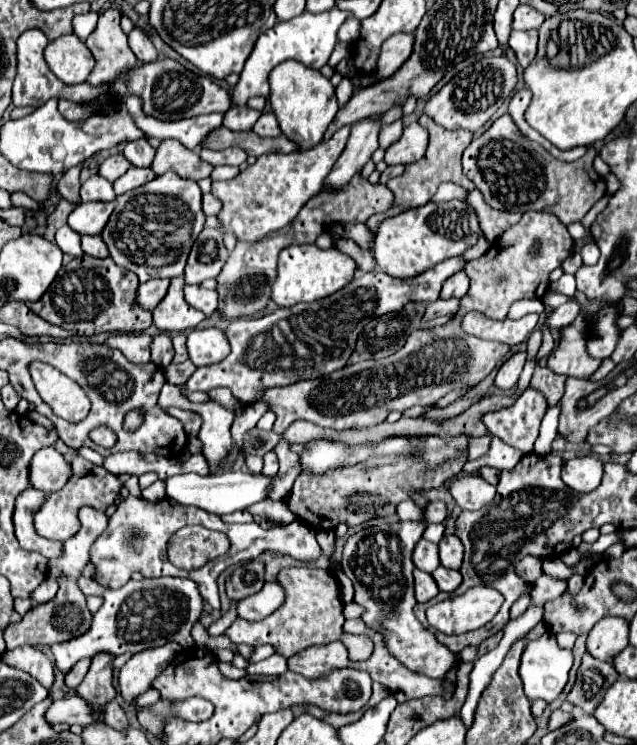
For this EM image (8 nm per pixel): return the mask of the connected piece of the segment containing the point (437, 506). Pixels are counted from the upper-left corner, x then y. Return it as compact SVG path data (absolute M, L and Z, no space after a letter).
M433 501L429 507L425 507L425 519L423 521L437 521L443 523L447 517L447 505L443 501Z

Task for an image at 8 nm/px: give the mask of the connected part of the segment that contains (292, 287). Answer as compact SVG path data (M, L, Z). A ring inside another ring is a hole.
M291 245L279 253L279 267L275 283L271 285L271 299L277 303L277 307L291 307L295 303L309 303L323 297L333 295L349 279L353 279L357 265L349 255L343 255L341 251L333 249L319 249L317 245Z

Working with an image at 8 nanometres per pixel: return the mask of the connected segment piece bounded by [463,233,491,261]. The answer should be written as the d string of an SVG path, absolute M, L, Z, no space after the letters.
M481 233L478 242L473 247L467 249L463 253L463 258L465 261L471 260L471 258L479 258L481 255L486 253L491 247L489 241L485 238L484 234Z

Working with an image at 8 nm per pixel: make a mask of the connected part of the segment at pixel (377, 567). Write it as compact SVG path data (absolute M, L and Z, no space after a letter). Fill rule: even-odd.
M397 521L375 527L365 527L347 537L343 545L341 567L353 581L353 601L365 609L361 615L363 623L383 635L389 655L399 659L409 671L427 675L431 679L445 679L447 673L461 663L461 657L449 651L435 639L413 615L413 561L411 553L415 543L421 539L427 523L423 521Z

